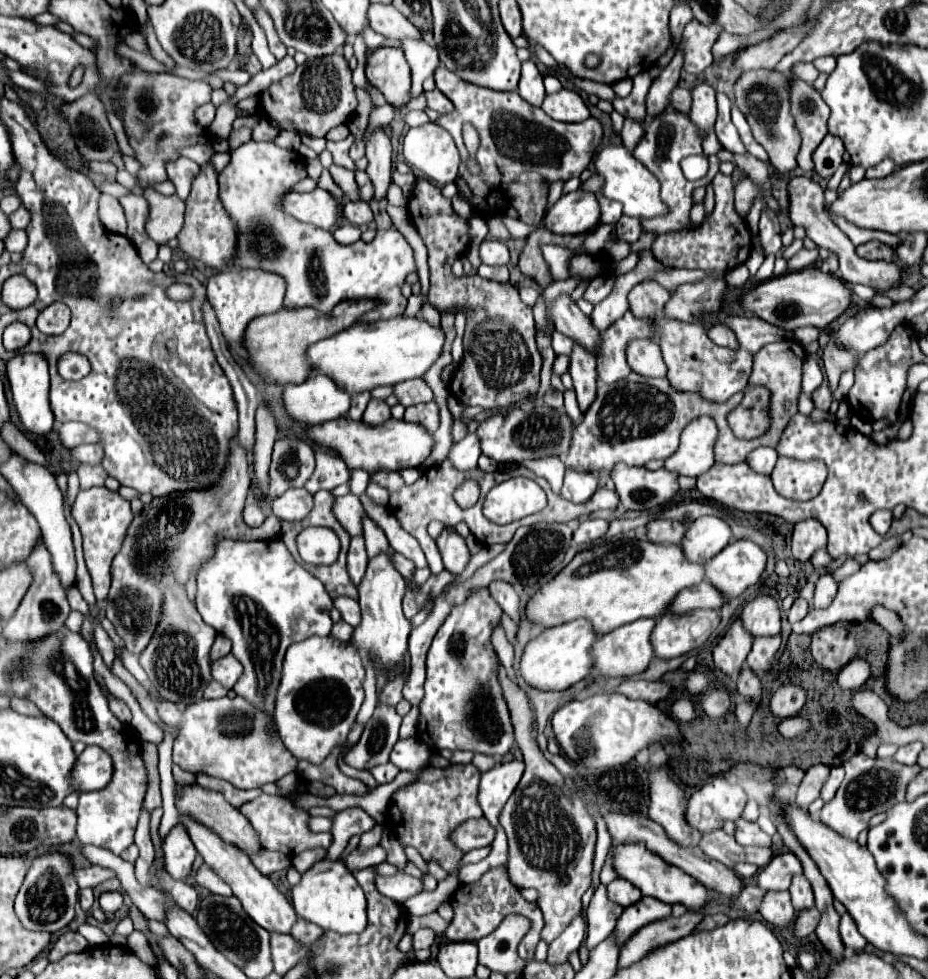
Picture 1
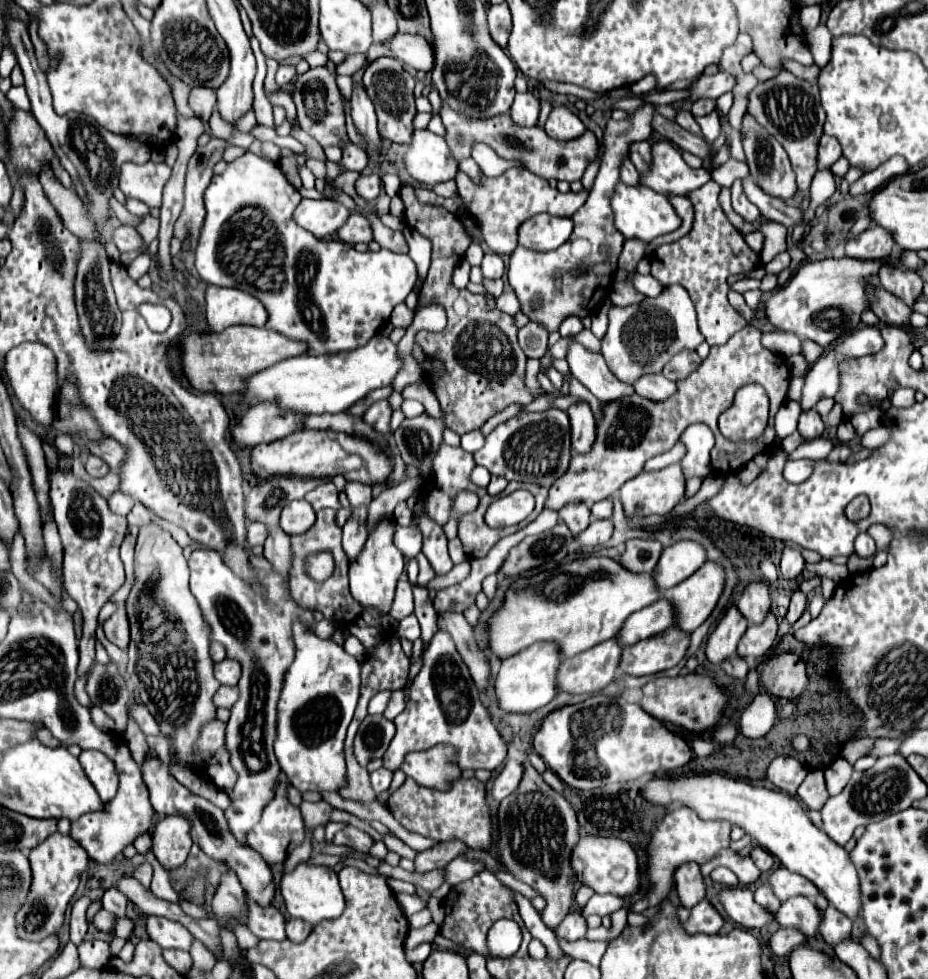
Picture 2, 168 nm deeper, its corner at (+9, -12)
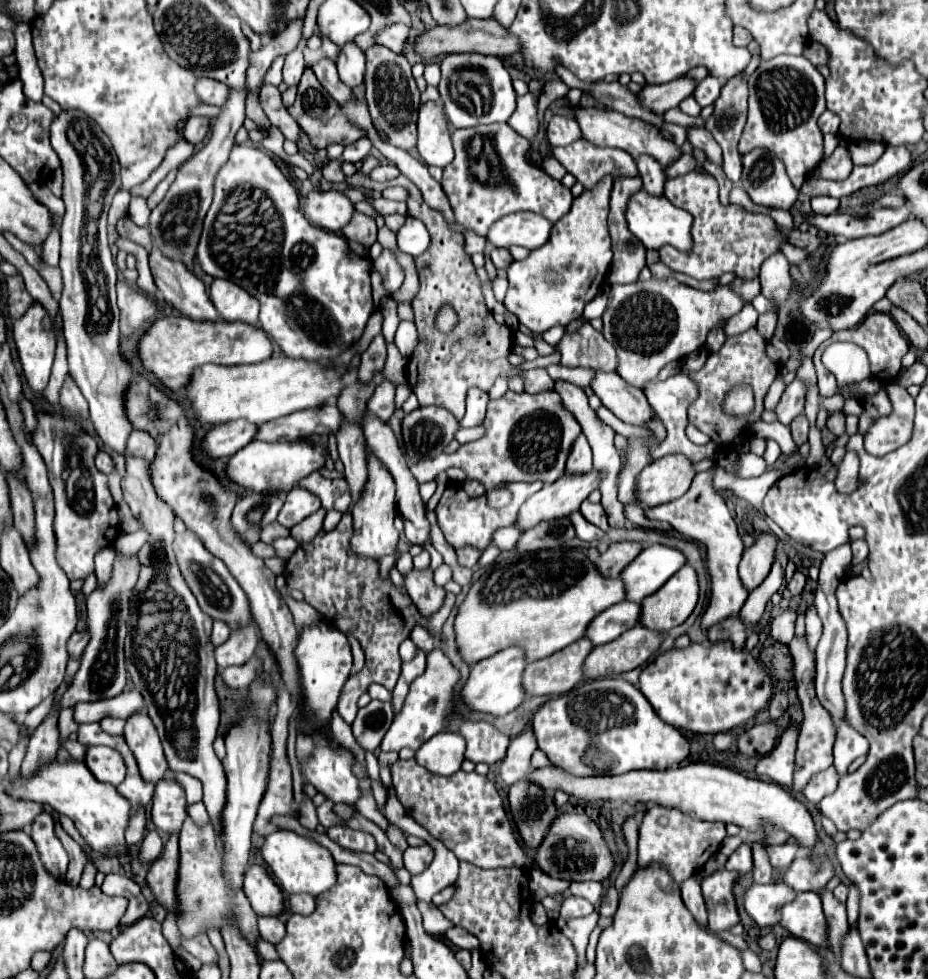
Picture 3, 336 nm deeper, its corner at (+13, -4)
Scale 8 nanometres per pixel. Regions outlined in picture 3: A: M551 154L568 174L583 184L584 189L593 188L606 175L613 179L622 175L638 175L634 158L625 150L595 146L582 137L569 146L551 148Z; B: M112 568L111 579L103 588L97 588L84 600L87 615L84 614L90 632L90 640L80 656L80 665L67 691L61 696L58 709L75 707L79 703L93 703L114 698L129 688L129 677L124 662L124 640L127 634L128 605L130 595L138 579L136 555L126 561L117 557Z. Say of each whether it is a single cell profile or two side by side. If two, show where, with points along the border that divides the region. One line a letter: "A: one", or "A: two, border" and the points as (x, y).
A: one
B: one

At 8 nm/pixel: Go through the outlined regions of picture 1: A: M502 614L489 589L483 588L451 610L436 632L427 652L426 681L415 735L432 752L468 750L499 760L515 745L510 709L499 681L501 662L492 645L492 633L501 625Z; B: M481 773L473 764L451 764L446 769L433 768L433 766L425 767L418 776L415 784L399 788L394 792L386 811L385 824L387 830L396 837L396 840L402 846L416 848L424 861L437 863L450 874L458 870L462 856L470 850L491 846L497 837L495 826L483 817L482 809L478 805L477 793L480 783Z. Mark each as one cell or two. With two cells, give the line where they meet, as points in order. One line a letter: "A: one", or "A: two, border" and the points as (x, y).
A: one
B: two, border (482, 817), (464, 821), (449, 836), (453, 843), (464, 853)

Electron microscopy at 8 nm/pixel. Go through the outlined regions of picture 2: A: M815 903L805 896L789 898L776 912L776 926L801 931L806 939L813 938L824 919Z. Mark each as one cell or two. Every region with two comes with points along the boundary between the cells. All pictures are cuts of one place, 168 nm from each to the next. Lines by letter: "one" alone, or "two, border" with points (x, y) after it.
A: one

